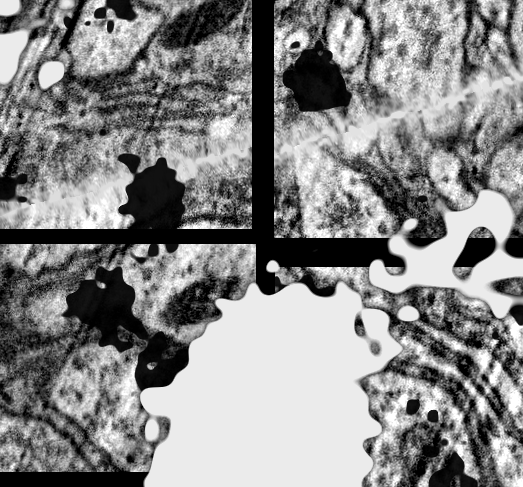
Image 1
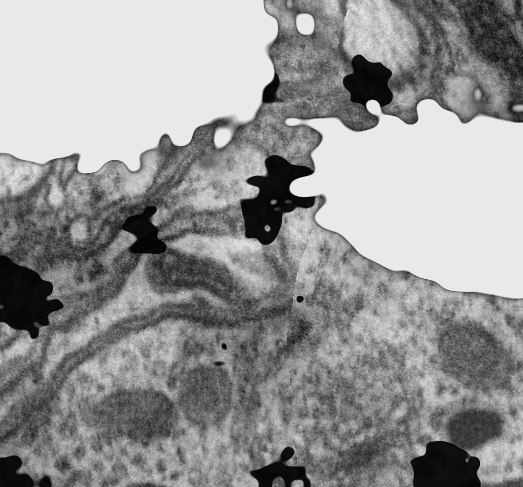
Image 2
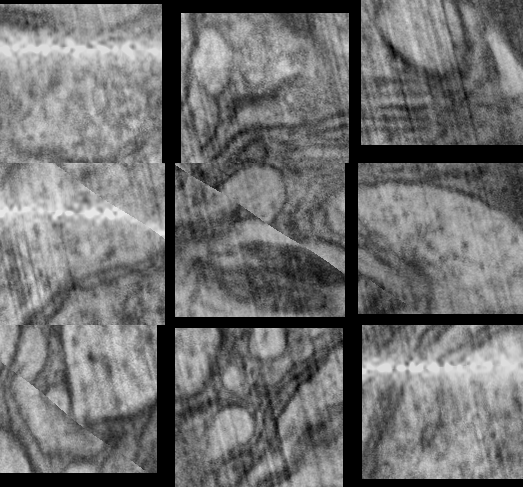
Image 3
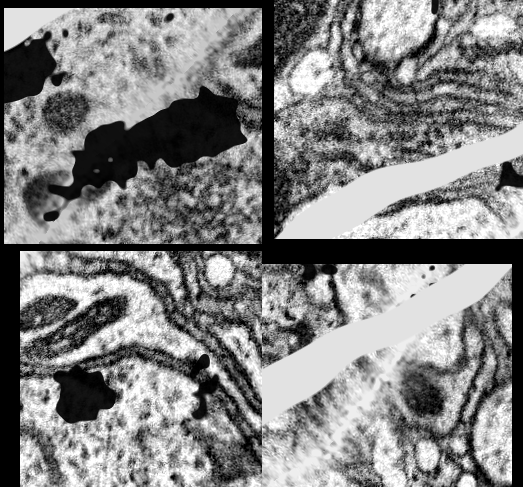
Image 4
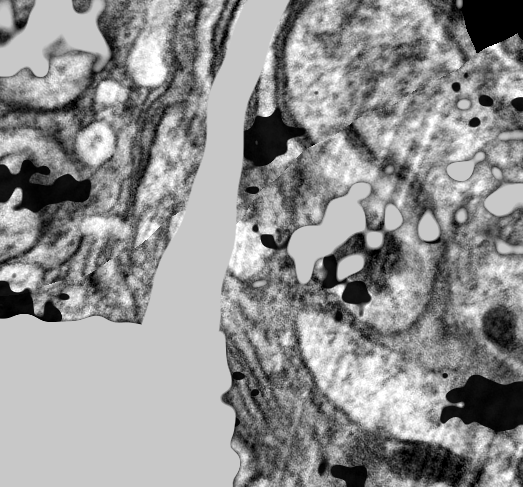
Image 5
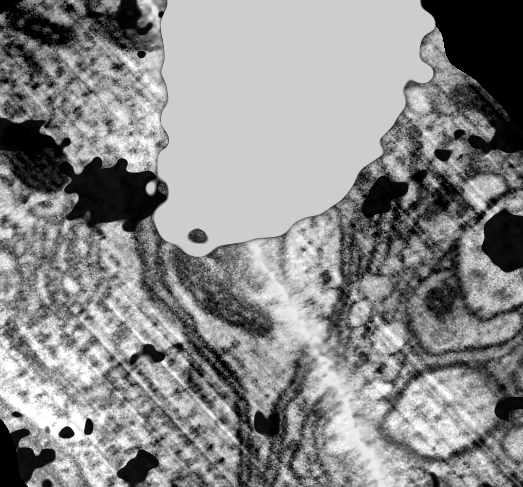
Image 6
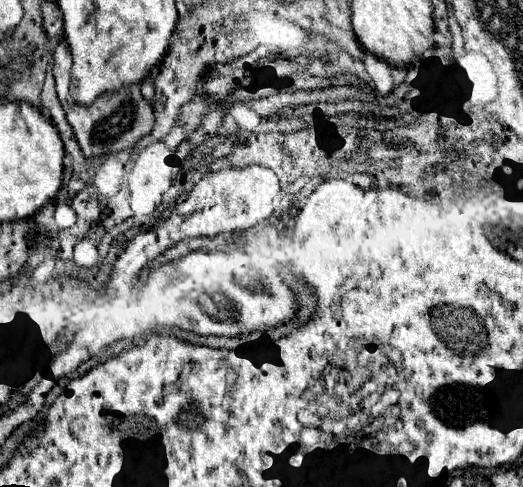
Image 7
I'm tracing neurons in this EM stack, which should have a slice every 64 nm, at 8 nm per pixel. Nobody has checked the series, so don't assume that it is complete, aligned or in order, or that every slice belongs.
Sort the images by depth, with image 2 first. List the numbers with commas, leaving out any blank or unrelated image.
2, 7, 4, 6, 3, 5, 1

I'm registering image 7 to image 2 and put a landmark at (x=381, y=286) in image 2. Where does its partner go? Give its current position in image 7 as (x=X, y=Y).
(x=373, y=263)

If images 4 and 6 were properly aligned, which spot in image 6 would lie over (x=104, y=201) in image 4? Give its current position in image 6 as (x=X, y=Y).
(x=19, y=195)

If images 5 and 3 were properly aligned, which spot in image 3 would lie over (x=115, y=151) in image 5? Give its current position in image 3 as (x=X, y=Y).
(x=283, y=351)

